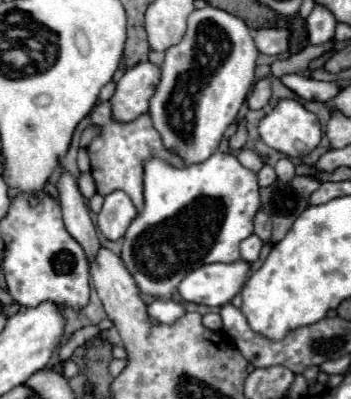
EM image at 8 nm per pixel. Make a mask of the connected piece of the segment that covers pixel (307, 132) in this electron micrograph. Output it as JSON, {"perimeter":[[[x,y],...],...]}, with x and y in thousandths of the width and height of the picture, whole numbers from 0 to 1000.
{"perimeter":[[[806,248],[778,268],[772,283],[761,283],[738,303],[738,338],[755,363],[789,373],[795,383],[806,383],[818,393],[863,393],[909,363],[915,313],[909,313],[903,288],[886,283],[863,258],[852,258],[840,248]]]}

